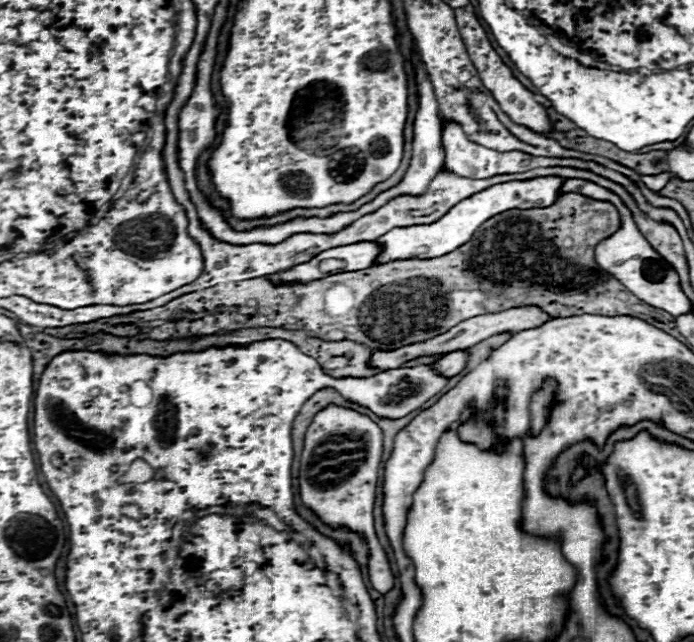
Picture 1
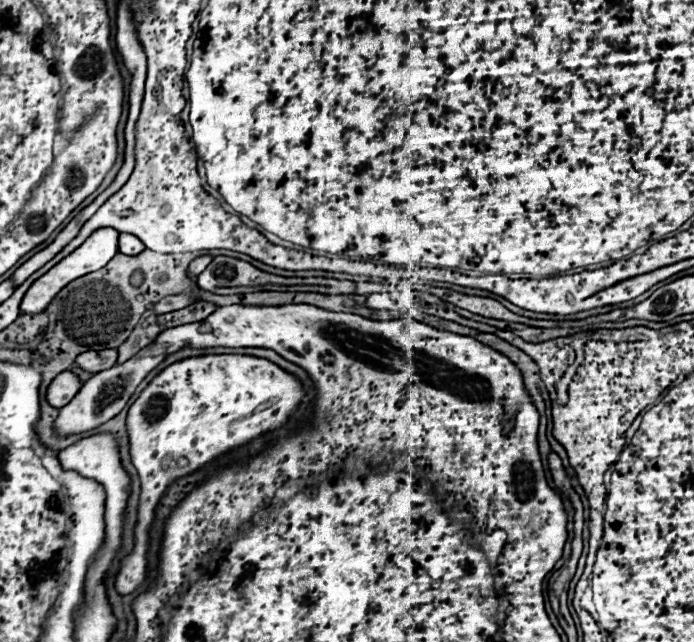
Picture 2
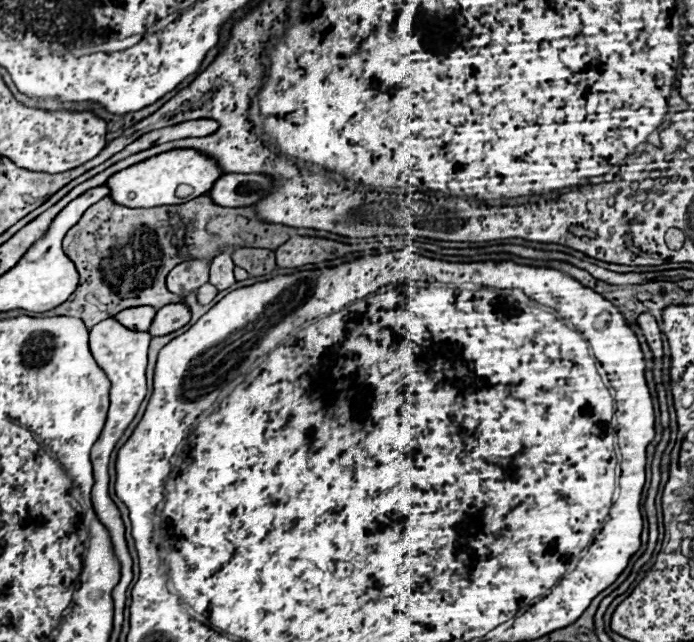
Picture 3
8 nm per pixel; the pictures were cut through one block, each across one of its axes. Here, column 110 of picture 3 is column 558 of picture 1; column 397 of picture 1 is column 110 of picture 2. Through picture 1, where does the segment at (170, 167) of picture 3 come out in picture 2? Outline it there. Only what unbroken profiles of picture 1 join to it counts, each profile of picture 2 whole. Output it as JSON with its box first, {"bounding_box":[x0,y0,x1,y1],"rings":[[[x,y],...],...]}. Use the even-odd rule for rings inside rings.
{"bounding_box":[20,228,120,314],"rings":[[[100,228],[96,230],[80,248],[76,248],[70,256],[66,256],[64,260],[60,260],[54,268],[50,268],[42,278],[38,278],[30,288],[28,288],[28,294],[24,294],[22,298],[22,304],[20,304],[20,312],[22,314],[42,314],[50,304],[52,300],[56,298],[56,294],[66,286],[70,284],[74,278],[80,278],[84,274],[90,274],[90,272],[96,272],[100,268],[104,268],[114,256],[116,256],[116,238],[118,238],[120,232],[112,230],[112,228]]]}

